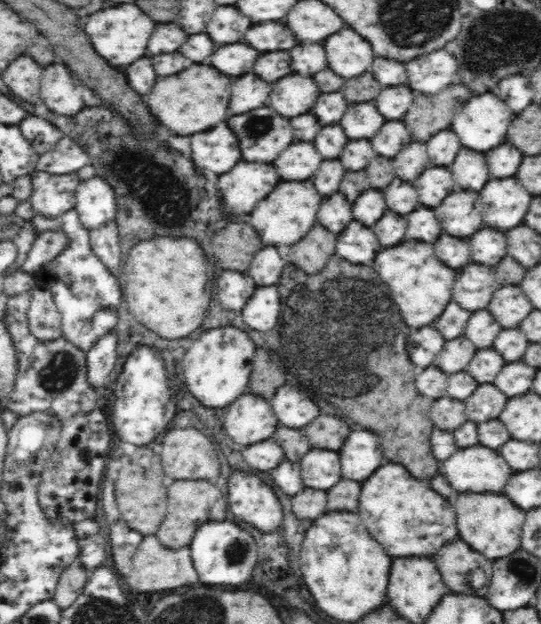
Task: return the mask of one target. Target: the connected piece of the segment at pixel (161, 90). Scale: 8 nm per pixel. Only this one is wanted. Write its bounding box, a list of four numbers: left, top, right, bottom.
[143,65,231,135]

